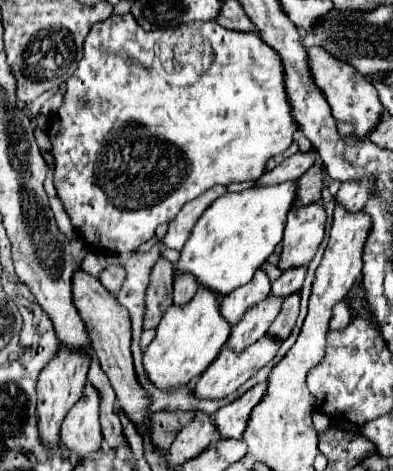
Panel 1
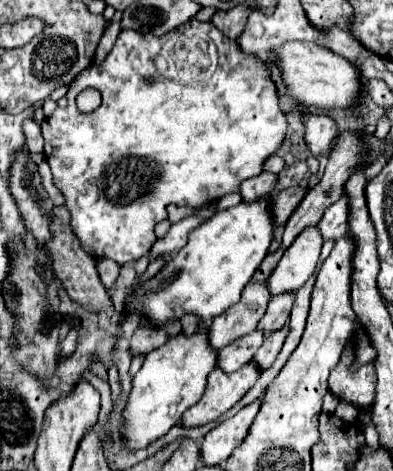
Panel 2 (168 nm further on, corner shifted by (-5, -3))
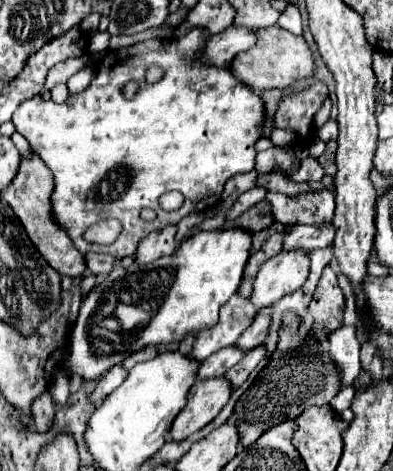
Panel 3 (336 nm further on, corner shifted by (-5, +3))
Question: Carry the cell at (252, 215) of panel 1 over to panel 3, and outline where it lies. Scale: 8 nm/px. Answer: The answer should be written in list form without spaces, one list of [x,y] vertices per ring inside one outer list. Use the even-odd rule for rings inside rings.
[[[217,228],[211,232],[197,232],[191,238],[183,240],[181,246],[171,256],[163,256],[163,258],[155,260],[153,264],[137,264],[135,262],[129,268],[111,270],[107,274],[107,278],[103,280],[103,284],[95,286],[81,302],[79,318],[71,332],[71,342],[69,342],[67,354],[63,358],[65,370],[71,376],[77,374],[85,380],[91,380],[91,378],[101,376],[115,364],[121,364],[123,358],[127,358],[131,352],[135,352],[147,344],[161,344],[161,342],[169,344],[171,340],[183,340],[183,336],[187,332],[199,332],[203,328],[215,326],[219,308],[237,292],[237,288],[241,284],[245,264],[251,256],[251,244],[253,244],[251,236],[253,234],[243,228],[229,228],[229,230]],[[119,302],[139,306],[141,310],[145,310],[149,314],[149,322],[143,326],[125,330],[115,316]]]

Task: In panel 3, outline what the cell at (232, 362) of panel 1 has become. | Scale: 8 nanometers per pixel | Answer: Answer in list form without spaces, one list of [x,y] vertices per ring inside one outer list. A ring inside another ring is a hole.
[[[209,378],[209,380],[197,380],[191,388],[187,406],[179,412],[171,426],[171,438],[183,440],[189,434],[201,430],[205,424],[209,424],[229,402],[233,394],[233,386],[227,378]]]

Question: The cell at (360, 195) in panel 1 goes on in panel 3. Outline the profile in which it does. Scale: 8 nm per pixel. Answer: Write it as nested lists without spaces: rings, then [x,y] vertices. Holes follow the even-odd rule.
[[[323,222],[317,226],[295,224],[283,242],[283,250],[299,248],[299,250],[311,252],[315,248],[323,248],[323,246],[333,244],[333,238],[335,238],[335,228],[329,222]]]

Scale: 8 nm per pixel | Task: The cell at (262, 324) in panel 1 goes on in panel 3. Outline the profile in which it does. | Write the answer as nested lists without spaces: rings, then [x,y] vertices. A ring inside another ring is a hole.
[[[227,346],[215,354],[211,354],[209,358],[205,358],[199,366],[199,374],[197,378],[217,378],[223,376],[231,366],[235,366],[239,360],[243,358],[243,350],[239,350],[237,346]]]

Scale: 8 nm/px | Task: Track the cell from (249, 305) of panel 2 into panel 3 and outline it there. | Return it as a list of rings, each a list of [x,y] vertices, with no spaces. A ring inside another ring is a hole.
[[[235,294],[221,310],[219,310],[219,322],[211,328],[205,328],[199,332],[191,356],[195,360],[205,360],[213,352],[231,346],[237,342],[241,332],[253,322],[255,306],[251,298],[245,298],[241,294]]]

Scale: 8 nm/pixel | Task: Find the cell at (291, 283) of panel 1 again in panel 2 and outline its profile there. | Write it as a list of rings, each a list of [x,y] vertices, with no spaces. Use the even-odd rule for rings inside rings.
[[[279,294],[273,296],[265,316],[259,320],[257,330],[261,330],[263,334],[275,332],[279,328],[283,328],[289,320],[289,312],[291,312],[291,304],[293,304],[293,294]]]

